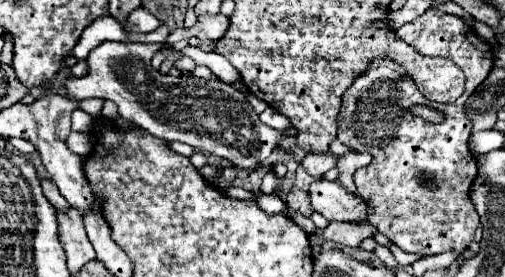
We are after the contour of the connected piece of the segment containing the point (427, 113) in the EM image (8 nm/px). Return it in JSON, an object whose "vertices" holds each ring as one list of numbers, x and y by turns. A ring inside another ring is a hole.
{"vertices":[[414,106,412,112,424,118,424,120,430,120,430,122,442,122,442,112,438,112,438,110,434,110,434,108,428,108,428,106]]}

